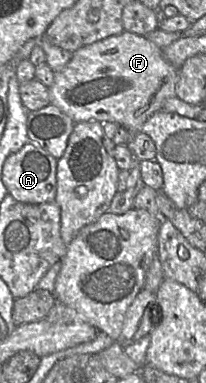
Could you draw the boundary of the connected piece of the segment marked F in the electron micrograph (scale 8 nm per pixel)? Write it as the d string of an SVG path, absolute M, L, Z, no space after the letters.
M122 33L85 45L73 52L69 62L58 72L50 91L50 103L74 123L113 122L132 135L164 103L176 96L179 69L163 55L162 49L144 35Z

